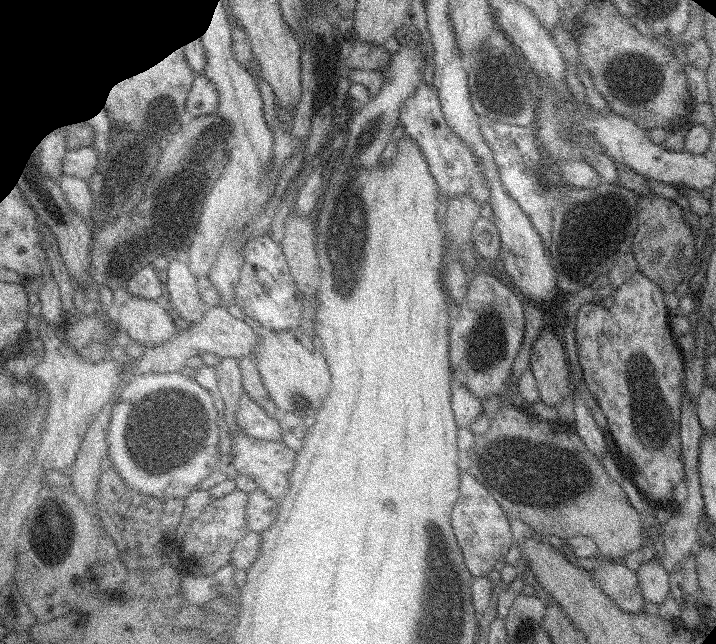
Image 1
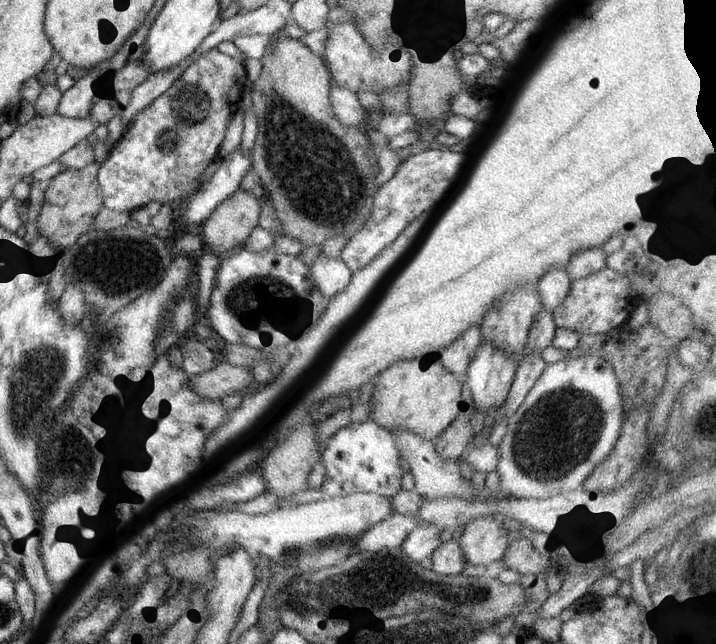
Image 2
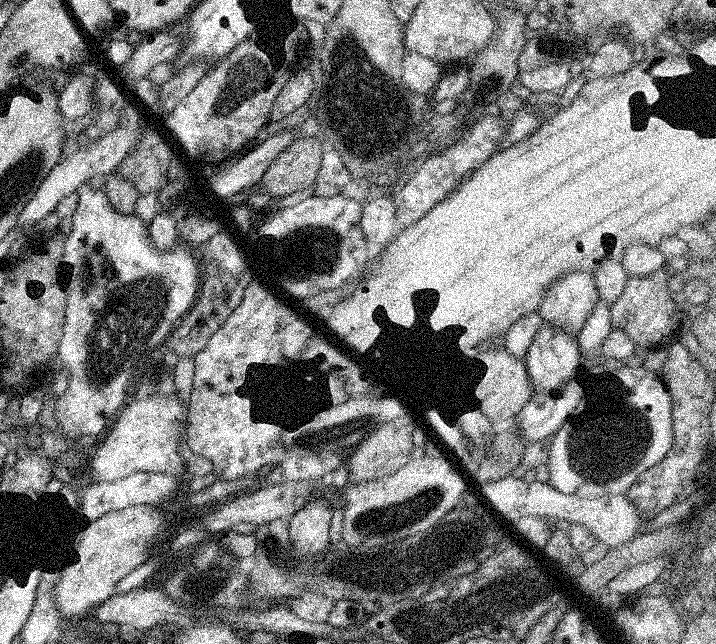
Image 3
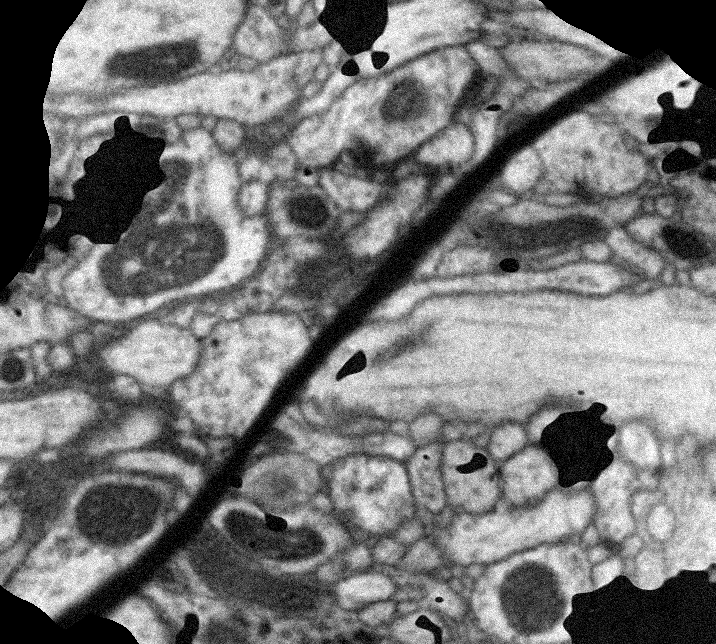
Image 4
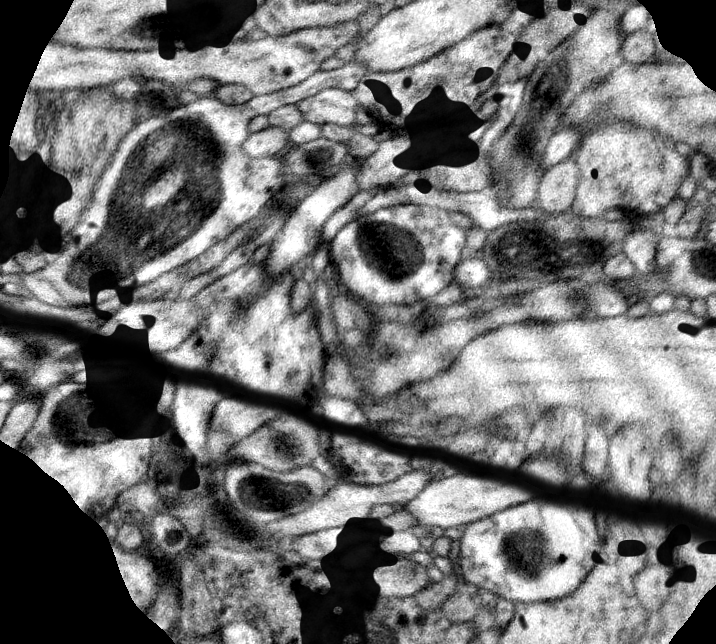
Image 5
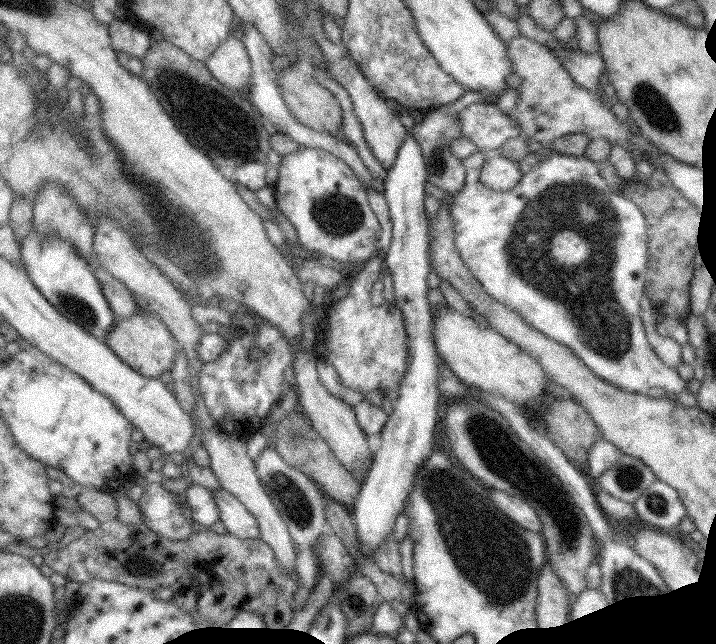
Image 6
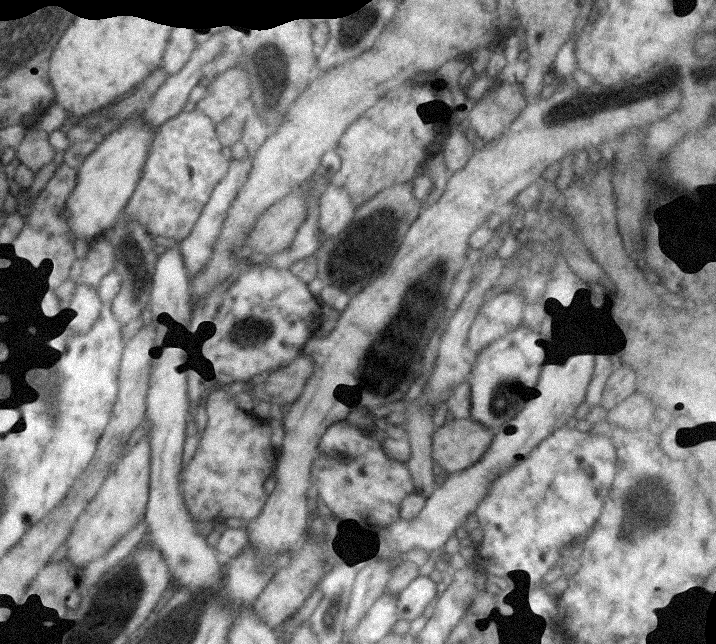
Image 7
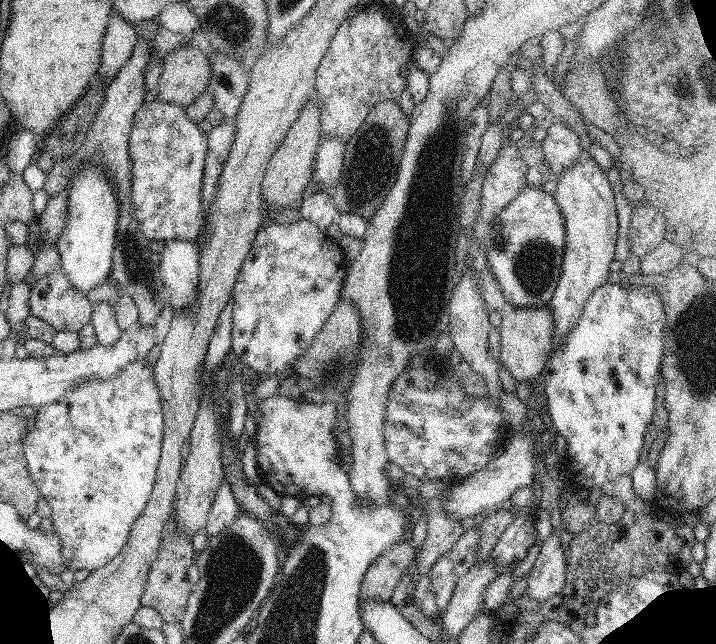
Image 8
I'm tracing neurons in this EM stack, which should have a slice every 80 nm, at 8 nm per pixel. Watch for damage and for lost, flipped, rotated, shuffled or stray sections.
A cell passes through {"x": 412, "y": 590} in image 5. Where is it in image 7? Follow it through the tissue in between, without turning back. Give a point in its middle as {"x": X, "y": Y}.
{"x": 455, "y": 602}

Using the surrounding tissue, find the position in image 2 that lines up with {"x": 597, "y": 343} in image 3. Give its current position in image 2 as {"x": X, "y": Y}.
{"x": 539, "y": 338}

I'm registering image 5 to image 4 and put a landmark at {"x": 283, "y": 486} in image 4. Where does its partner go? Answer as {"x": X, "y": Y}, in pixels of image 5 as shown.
{"x": 289, "y": 444}

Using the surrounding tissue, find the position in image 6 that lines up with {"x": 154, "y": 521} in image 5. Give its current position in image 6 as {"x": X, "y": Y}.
{"x": 372, "y": 593}

